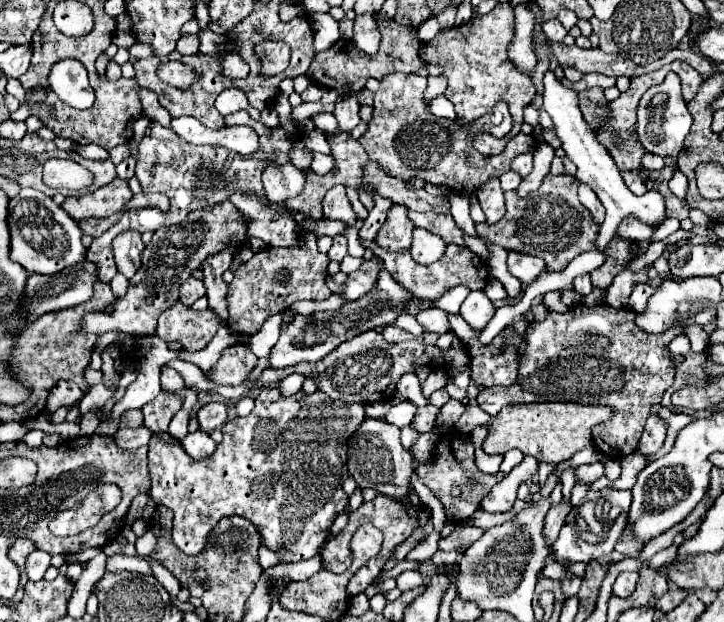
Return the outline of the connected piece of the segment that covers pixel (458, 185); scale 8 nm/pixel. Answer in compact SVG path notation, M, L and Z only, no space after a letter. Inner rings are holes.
M394 72L382 78L382 86L374 94L374 114L366 134L360 138L360 144L368 152L368 158L376 160L382 166L382 170L386 170L386 174L398 176L404 182L416 176L424 178L430 184L470 194L476 192L480 184L488 182L490 178L498 178L500 174L508 172L512 158L536 150L536 138L532 134L528 136L520 132L508 142L506 150L500 156L482 156L472 152L466 160L466 152L452 152L452 120L438 118L426 112L426 106L422 102L422 84L426 84L426 78L422 76ZM434 130L438 130L436 138Z

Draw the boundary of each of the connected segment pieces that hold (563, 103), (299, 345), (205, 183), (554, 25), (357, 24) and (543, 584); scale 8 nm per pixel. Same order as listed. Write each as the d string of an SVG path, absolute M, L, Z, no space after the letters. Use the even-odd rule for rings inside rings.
M548 70L544 74L544 110L550 114L552 122L554 122L554 132L562 142L562 150L566 152L566 156L576 164L576 178L580 182L586 182L592 186L592 190L598 194L600 202L606 208L606 220L600 226L600 234L598 234L598 250L604 250L606 242L610 242L620 226L620 222L624 218L636 218L644 224L648 224L650 228L658 228L662 224L662 220L666 220L666 204L664 198L656 192L656 190L648 190L642 196L636 196L622 180L616 162L610 158L610 152L598 142L594 130L584 122L580 108L578 108L578 98L576 92L572 88L562 86L562 82L558 82L556 74L552 70Z
M382 270L376 288L370 294L344 304L340 310L324 310L324 312L316 312L310 316L296 314L294 320L282 328L280 340L270 350L268 366L270 368L286 368L286 366L292 366L292 364L298 364L304 360L306 362L320 360L322 356L332 352L336 346L340 346L344 340L354 338L362 330L374 330L374 328L382 328L382 326L394 322L400 314L398 312L400 304L406 300L410 300L410 294L406 294L406 290L400 290L400 286L392 280L392 276L386 270Z
M150 122L146 136L140 144L140 154L136 158L136 178L142 184L144 192L162 192L170 198L170 210L162 212L160 208L140 208L140 210L130 210L124 212L118 224L92 240L86 260L94 262L98 268L98 278L102 282L110 282L116 276L116 264L114 264L114 254L112 254L112 238L118 236L118 232L124 230L136 230L140 234L144 232L156 232L158 228L182 224L184 216L192 210L214 206L218 202L224 202L232 192L242 190L242 192L254 192L260 198L262 194L262 166L264 166L264 154L262 150L254 156L242 156L238 152L230 152L220 146L192 146L186 140L182 140L174 130L160 126L158 122Z
M548 20L548 22L544 22L544 34L546 34L552 42L562 42L564 36L568 34L568 30L560 24L560 20Z
M372 14L356 16L354 20L354 44L366 52L366 54L376 54L380 46L380 30Z
M540 574L540 576L538 576L538 584L536 584L536 592L534 592L534 594L538 596L538 594L544 592L544 590L552 590L552 592L556 590L556 592L554 592L556 600L560 598L558 602L564 602L564 592L562 592L562 582L560 582L560 580L552 580L552 578L546 578L546 576Z

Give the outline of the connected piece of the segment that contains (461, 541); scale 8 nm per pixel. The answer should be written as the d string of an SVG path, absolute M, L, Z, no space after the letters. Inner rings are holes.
M466 523L457 524L452 534L441 538L438 542L438 548L443 551L457 550L461 547L468 548L476 542L483 534L481 528L470 526Z

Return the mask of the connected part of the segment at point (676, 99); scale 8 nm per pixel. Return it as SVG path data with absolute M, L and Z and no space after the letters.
M668 74L666 80L658 86L652 86L644 92L638 104L638 136L642 146L652 154L662 154L668 158L678 158L682 142L692 126L692 114L686 108L682 98L682 84L676 74Z

